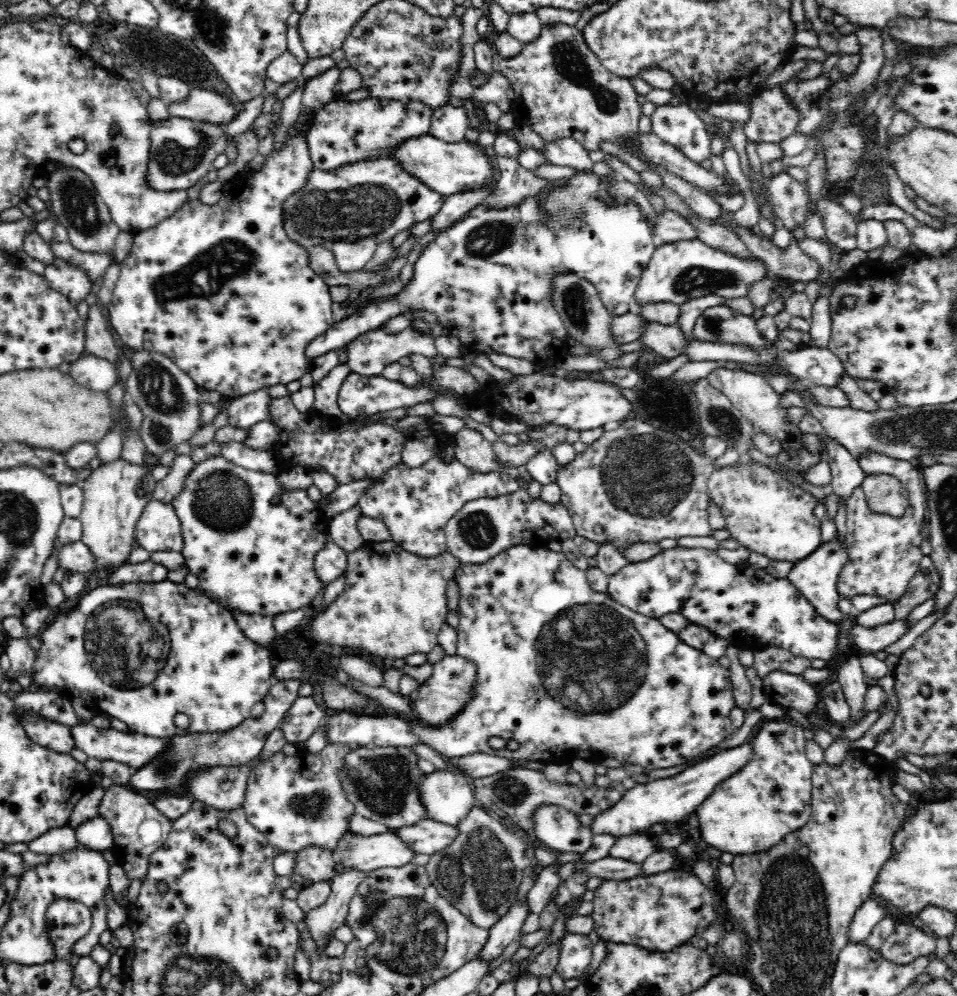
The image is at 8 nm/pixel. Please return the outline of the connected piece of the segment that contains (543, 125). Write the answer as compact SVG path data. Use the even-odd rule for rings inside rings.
M554 22L554 24L542 24L541 33L532 42L523 43L523 48L519 55L516 55L509 59L504 59L494 50L492 51L492 63L494 71L498 71L510 81L512 88L514 89L515 102L511 105L511 113L518 119L516 123L517 129L523 126L529 126L530 130L533 130L536 134L540 135L545 142L554 142L558 138L574 138L577 140L586 150L598 151L598 142L602 140L610 140L614 142L618 136L621 138L634 138L638 136L638 116L640 116L641 107L636 102L638 93L634 87L632 87L632 81L629 77L622 77L616 74L610 73L600 63L600 59L592 52L592 49L588 48L586 41L584 40L582 31L575 26L564 24L563 22Z

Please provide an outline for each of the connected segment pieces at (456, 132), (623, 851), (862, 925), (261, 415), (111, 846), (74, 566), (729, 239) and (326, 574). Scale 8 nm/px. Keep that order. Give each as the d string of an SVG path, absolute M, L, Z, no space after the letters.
M444 102L433 109L429 134L449 143L464 141L470 127L469 110L457 102Z
M639 832L618 837L609 855L641 864L641 862L644 862L648 856L654 854L658 849L658 844L654 844L648 834Z
M875 897L863 902L854 915L849 928L849 942L865 941L872 929L887 914L885 903Z
M266 389L245 393L229 400L228 422L238 428L251 428L257 422L273 422L270 415L270 397Z
M93 817L83 821L74 830L78 842L90 850L116 850L114 833L110 824L102 817Z
M80 541L64 545L55 543L53 551L58 551L57 566L65 573L87 575L94 568L92 552Z
M691 218L691 223L698 229L699 239L710 248L720 249L720 252L744 261L758 259L734 230L726 229L718 223L710 225L708 221Z
M328 539L324 550L320 550L315 558L315 571L320 580L327 585L344 575L348 568L347 555L346 551Z

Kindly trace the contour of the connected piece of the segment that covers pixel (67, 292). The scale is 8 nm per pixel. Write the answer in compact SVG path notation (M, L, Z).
M57 256L52 258L51 264L46 265L42 276L50 288L54 288L76 304L86 299L93 285L92 279L84 269Z

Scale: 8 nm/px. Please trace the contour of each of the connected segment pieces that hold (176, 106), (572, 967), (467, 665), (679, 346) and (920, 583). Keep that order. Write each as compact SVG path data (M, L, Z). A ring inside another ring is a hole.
M192 88L184 100L170 102L166 107L170 117L205 120L216 124L230 122L240 109L218 92L198 88Z
M566 933L561 938L561 949L555 971L564 979L578 978L590 966L592 937Z
M458 653L454 656L445 654L438 662L432 664L432 676L419 684L418 698L412 703L417 718L438 728L449 723L473 699L477 683L476 675L475 662Z
M648 323L642 341L648 345L648 350L658 353L666 359L676 358L686 352L692 337L686 335L678 326L662 326L658 323Z
M924 556L919 562L918 572L912 577L906 592L897 600L893 601L896 621L902 621L915 606L930 600L938 590L940 575L929 556Z

